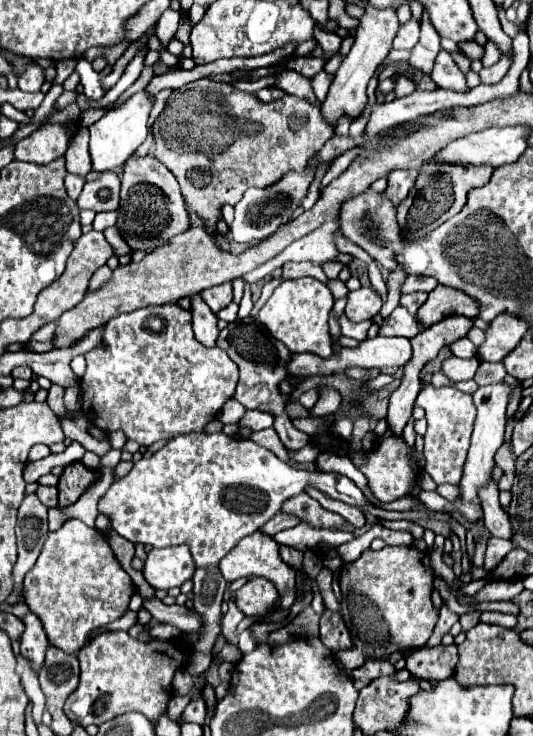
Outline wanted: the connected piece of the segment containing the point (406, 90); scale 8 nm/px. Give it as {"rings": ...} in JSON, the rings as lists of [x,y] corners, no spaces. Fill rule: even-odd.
{"rings":[[[404,74],[398,78],[397,86],[394,90],[394,93],[397,98],[407,96],[414,91],[415,87],[413,83],[410,80],[408,80]]]}

